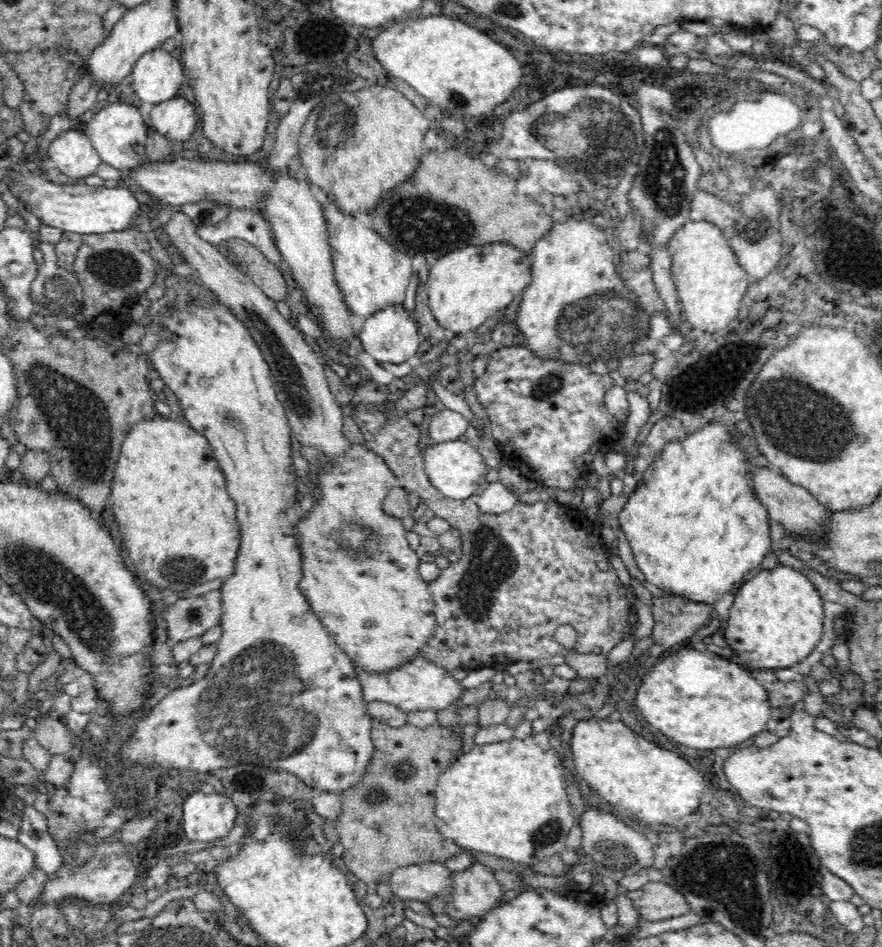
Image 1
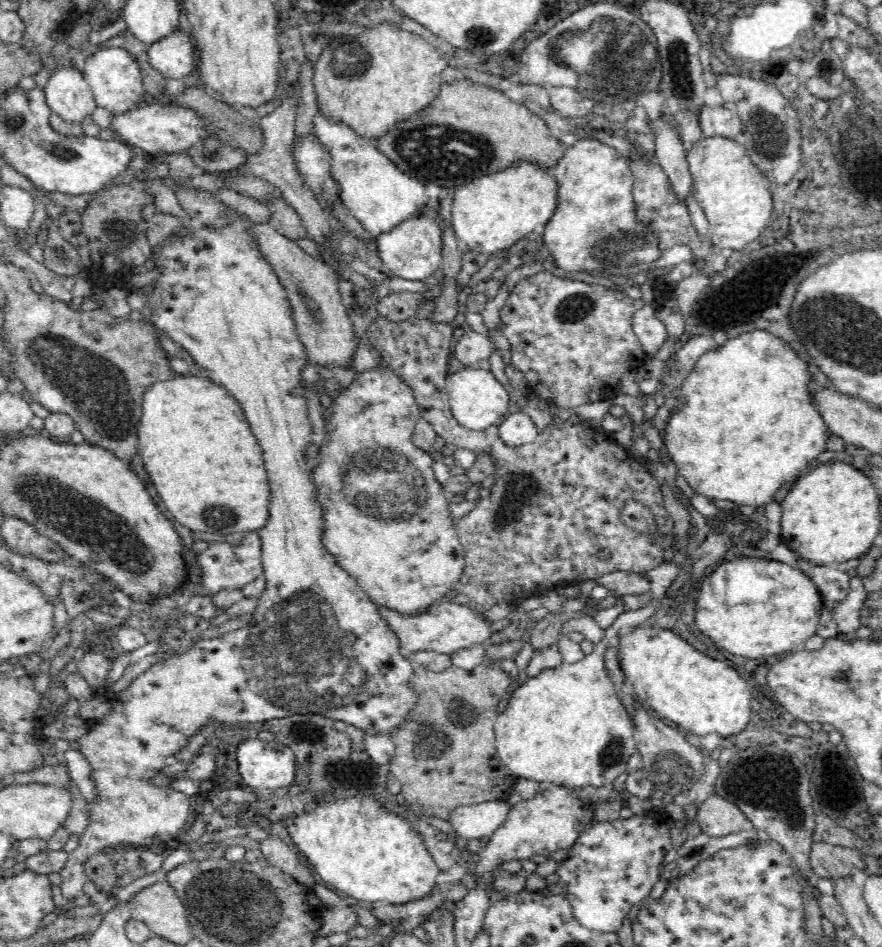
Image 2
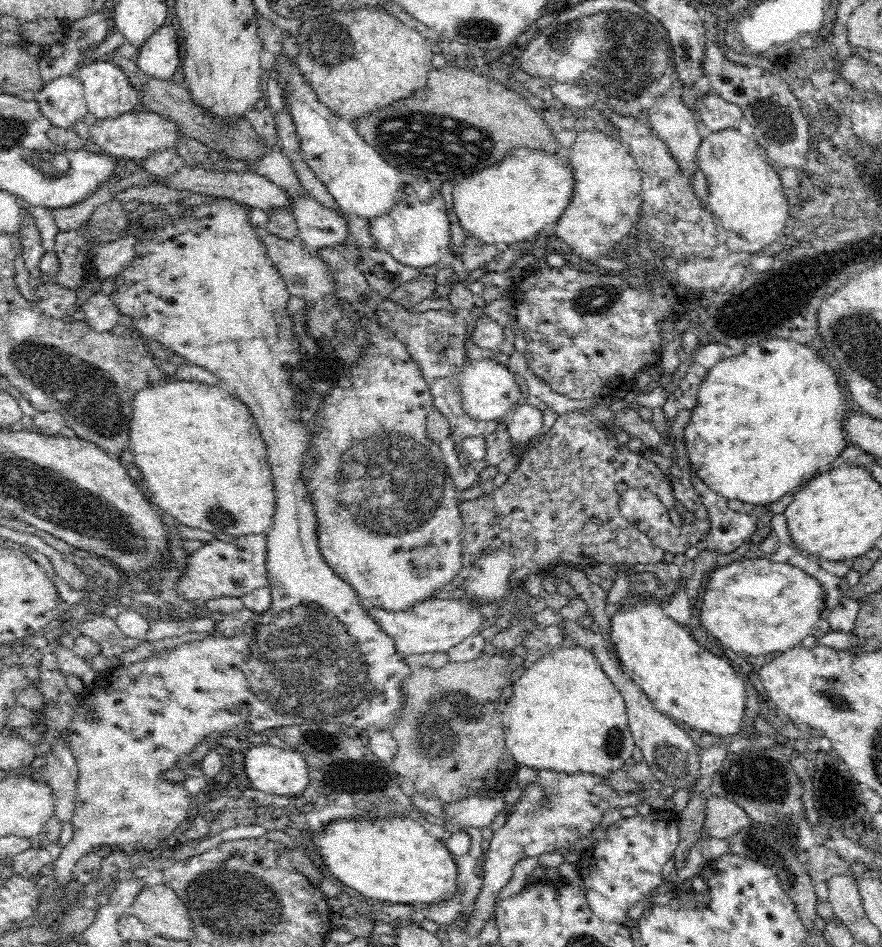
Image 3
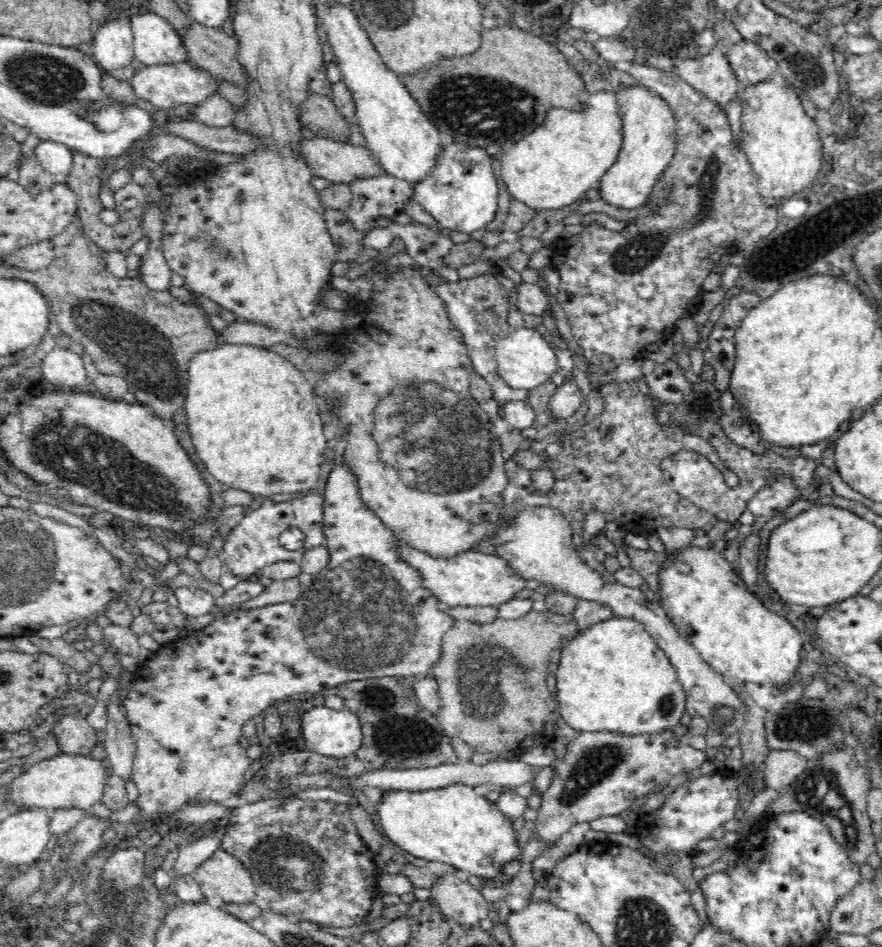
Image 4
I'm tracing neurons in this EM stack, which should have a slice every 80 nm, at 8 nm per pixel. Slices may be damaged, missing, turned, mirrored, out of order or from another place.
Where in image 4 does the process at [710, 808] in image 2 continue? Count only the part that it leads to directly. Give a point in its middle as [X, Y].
[782, 769]

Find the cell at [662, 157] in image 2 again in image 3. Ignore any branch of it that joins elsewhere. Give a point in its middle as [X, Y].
[670, 120]

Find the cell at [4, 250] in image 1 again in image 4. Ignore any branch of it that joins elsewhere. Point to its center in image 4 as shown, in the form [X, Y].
[57, 158]

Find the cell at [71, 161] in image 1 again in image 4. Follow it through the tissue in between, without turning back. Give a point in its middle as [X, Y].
[112, 46]

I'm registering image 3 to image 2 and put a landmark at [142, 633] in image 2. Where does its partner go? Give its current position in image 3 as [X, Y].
[139, 621]

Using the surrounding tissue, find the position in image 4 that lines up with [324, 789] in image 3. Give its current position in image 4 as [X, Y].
[373, 747]

